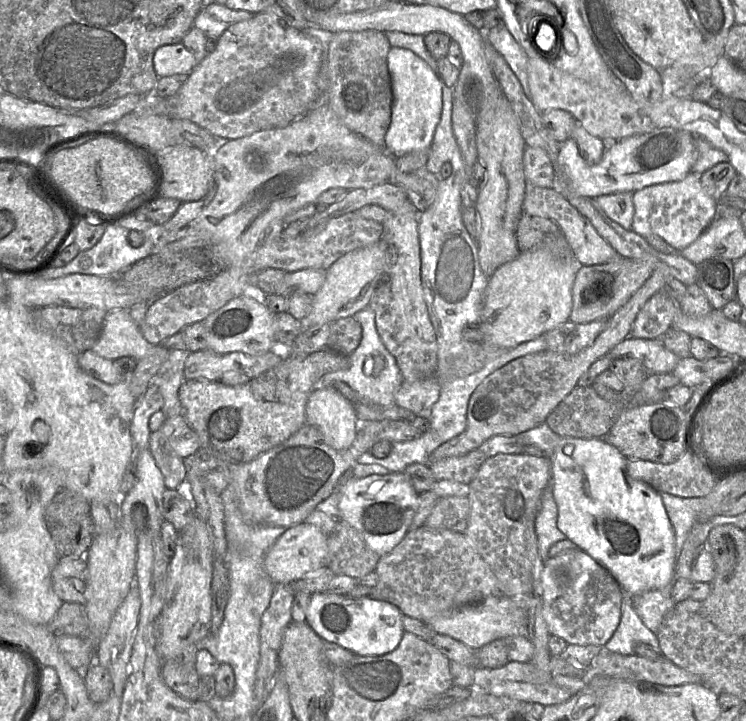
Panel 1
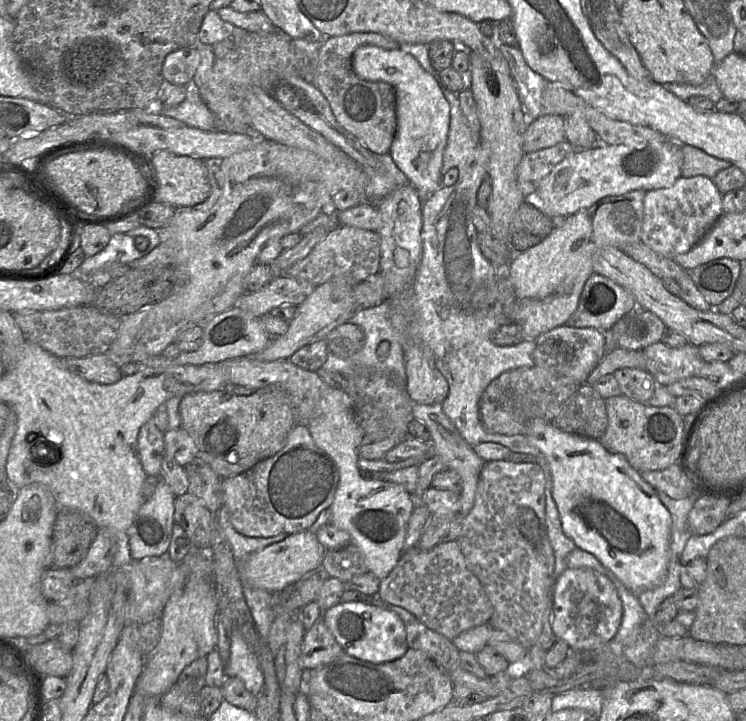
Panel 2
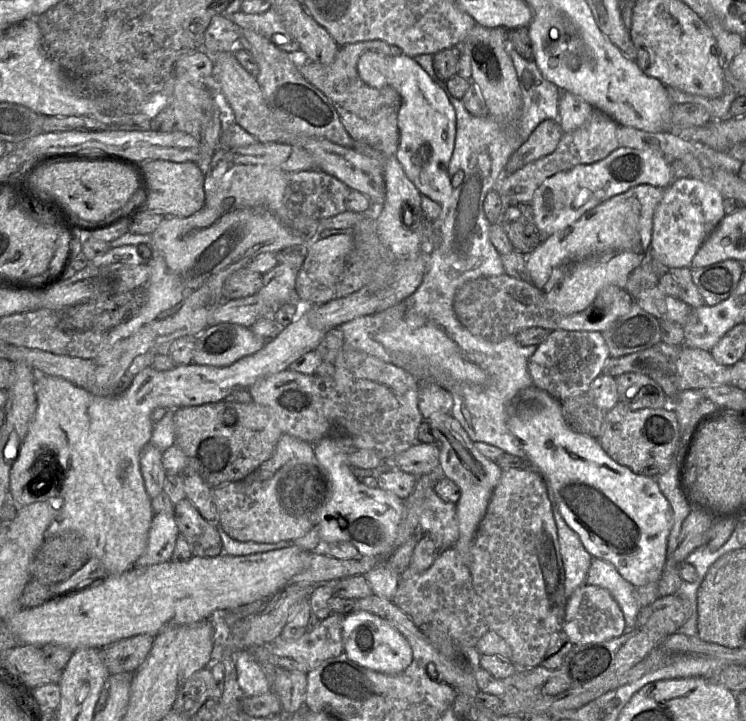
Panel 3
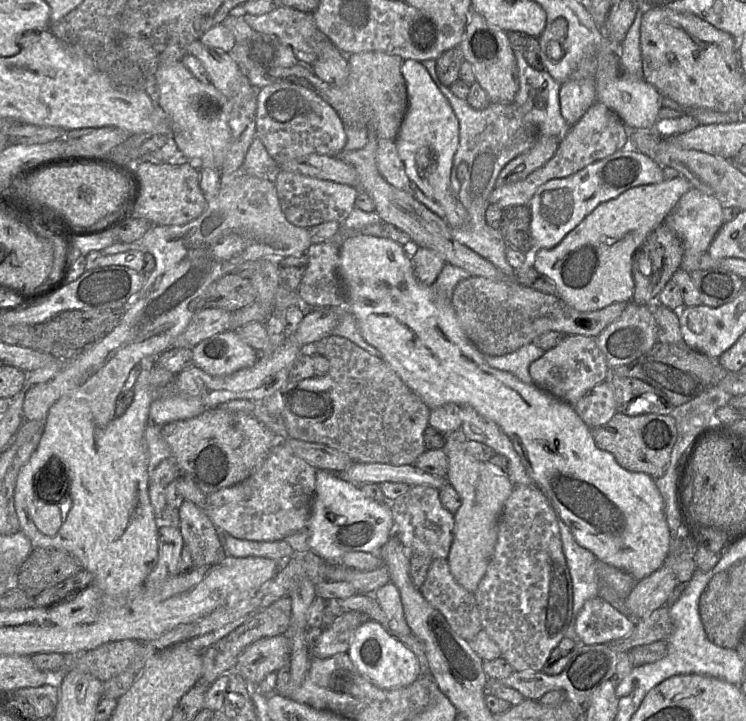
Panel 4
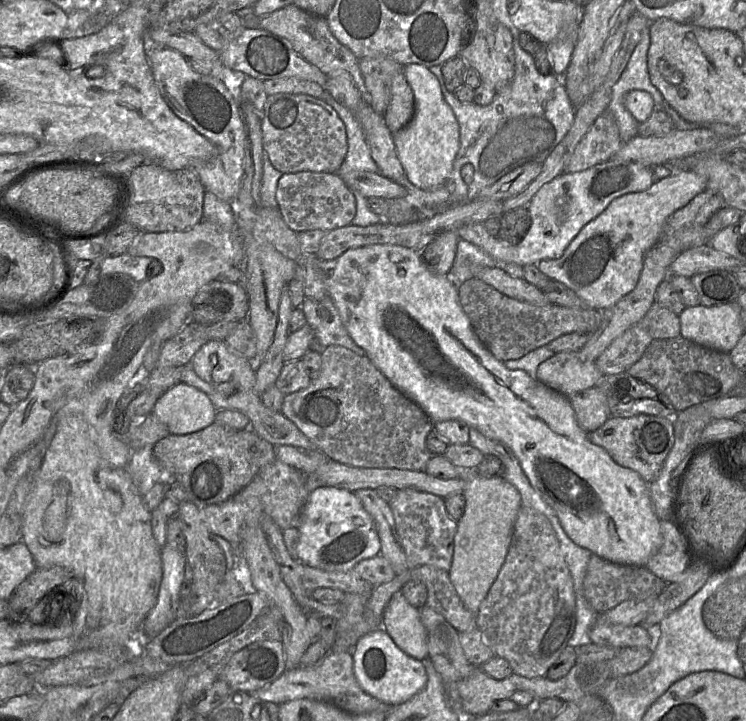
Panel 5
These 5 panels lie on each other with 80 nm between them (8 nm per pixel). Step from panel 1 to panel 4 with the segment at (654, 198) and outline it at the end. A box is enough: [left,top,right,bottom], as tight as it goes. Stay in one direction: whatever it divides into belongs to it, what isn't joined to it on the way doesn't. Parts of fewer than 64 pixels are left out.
[664,187,724,256]

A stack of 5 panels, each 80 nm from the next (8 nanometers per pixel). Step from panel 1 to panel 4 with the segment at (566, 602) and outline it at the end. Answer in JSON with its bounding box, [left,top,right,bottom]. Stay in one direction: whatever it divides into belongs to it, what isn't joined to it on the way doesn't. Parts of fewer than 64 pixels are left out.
[574,596,635,645]

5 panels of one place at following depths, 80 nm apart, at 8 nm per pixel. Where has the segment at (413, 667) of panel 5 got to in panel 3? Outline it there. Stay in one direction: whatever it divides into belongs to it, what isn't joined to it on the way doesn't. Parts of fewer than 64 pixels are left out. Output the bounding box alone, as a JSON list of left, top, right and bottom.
[342,613,413,674]

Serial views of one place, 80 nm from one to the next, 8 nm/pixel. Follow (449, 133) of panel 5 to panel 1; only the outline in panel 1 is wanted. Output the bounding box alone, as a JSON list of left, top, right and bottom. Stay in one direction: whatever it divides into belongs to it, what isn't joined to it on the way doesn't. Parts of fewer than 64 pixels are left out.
[384,47,442,158]

